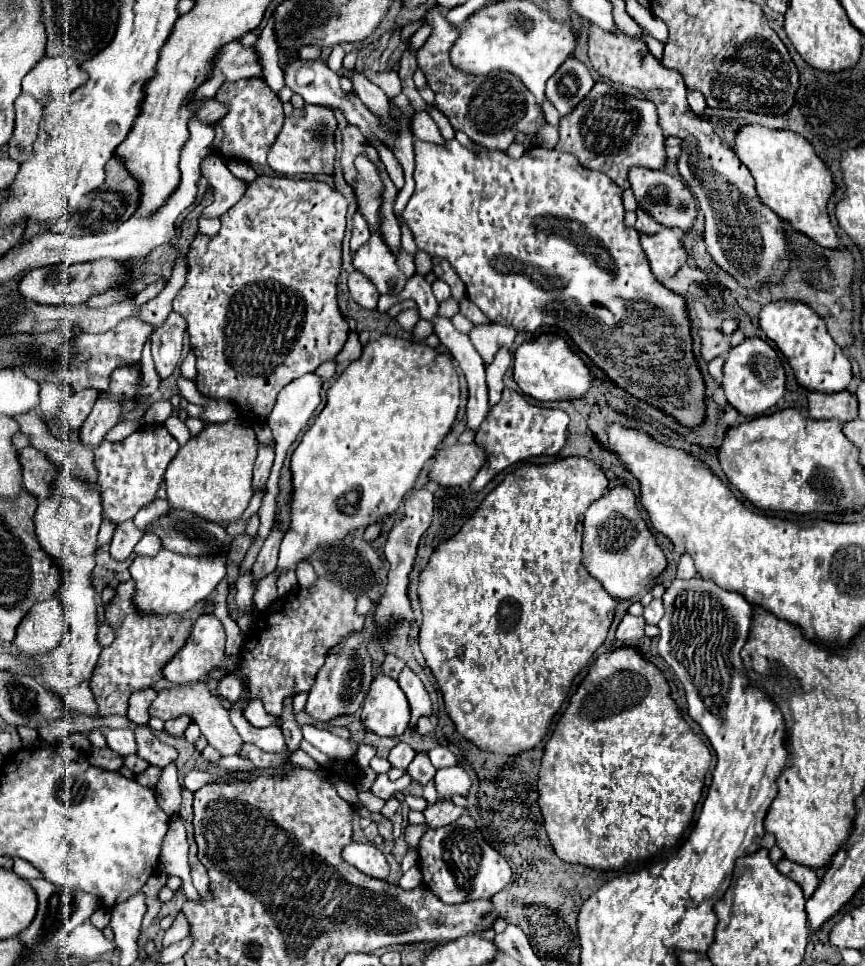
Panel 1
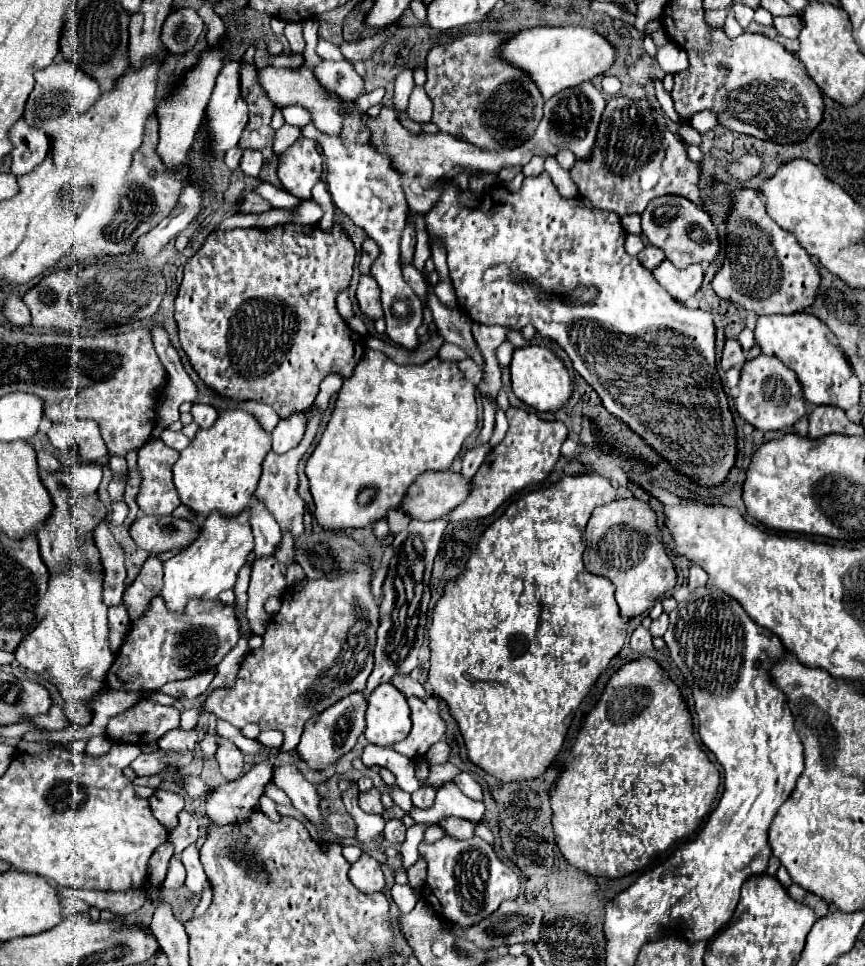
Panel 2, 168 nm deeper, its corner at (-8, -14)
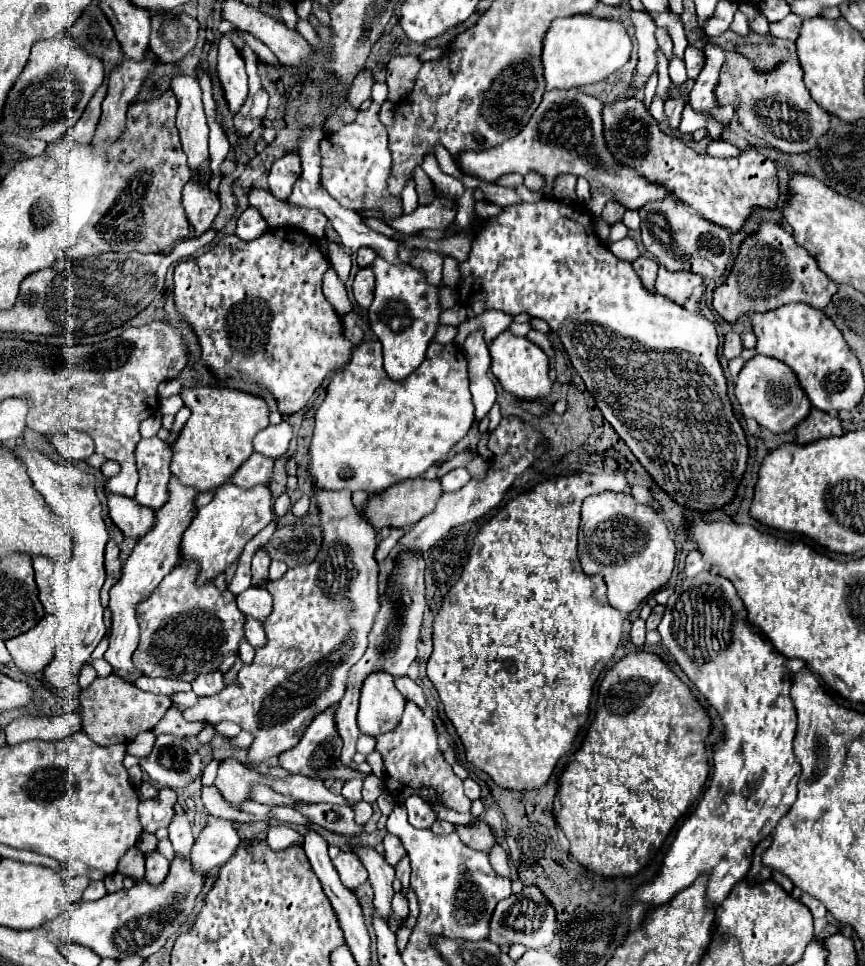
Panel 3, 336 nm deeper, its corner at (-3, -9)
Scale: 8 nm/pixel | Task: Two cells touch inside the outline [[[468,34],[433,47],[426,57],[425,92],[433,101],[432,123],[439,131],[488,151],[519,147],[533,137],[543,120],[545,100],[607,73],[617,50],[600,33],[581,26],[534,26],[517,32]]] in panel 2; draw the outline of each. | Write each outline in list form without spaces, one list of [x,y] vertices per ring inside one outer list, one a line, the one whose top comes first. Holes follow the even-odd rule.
[[[534,26],[506,32],[503,36],[503,42],[496,50],[496,59],[529,75],[543,100],[607,73],[616,60],[617,50],[607,38],[581,26]]]
[[[491,31],[468,34],[433,47],[426,57],[424,71],[427,72],[427,82],[424,88],[433,101],[432,123],[439,131],[449,133],[454,138],[465,140],[466,143],[472,143],[481,149],[501,152],[515,149],[533,137],[537,126],[543,120],[545,100],[529,75],[496,59],[498,44],[503,42],[504,36],[499,32],[499,35],[491,34]]]

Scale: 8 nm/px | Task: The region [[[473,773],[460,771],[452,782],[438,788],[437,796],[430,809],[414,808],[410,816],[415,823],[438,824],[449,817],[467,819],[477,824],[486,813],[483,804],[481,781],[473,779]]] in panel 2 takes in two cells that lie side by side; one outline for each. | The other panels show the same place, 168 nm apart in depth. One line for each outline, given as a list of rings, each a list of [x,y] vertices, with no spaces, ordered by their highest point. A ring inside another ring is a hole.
[[[460,771],[458,775],[454,776],[452,781],[453,784],[457,785],[461,792],[468,795],[470,799],[482,800],[482,788],[481,788],[481,781],[479,779],[473,779],[473,773]]]
[[[449,782],[438,788],[437,796],[430,809],[414,808],[410,816],[415,823],[438,824],[449,817],[467,819],[477,824],[486,813],[483,800],[470,799],[457,785]]]

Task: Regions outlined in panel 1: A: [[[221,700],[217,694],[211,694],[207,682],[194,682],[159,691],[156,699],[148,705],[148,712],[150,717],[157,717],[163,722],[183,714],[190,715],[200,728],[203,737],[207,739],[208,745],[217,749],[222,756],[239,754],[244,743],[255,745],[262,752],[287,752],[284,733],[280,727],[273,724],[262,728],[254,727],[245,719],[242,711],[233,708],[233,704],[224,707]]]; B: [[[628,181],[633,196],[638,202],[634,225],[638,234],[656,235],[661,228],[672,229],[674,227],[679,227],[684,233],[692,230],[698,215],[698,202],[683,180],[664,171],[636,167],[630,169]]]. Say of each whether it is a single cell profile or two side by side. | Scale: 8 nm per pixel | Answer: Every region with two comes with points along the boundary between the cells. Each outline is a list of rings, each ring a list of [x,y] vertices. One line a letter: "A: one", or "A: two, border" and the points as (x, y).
A: two, border (225, 706), (229, 722), (244, 742)
B: two, border (638, 208), (643, 209), (662, 227)

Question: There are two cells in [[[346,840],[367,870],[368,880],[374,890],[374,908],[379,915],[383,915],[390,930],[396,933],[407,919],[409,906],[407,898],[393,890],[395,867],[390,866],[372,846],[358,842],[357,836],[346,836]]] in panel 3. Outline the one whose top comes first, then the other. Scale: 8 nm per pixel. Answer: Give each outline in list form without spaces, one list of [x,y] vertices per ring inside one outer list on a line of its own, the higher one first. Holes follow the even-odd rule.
[[[346,836],[352,852],[364,864],[368,873],[368,880],[374,890],[374,908],[388,921],[391,914],[391,900],[395,894],[393,880],[395,880],[395,867],[390,866],[384,856],[368,844],[358,842],[357,836]]]
[[[396,892],[391,900],[391,914],[388,917],[388,927],[396,933],[408,916],[408,901],[401,892]]]

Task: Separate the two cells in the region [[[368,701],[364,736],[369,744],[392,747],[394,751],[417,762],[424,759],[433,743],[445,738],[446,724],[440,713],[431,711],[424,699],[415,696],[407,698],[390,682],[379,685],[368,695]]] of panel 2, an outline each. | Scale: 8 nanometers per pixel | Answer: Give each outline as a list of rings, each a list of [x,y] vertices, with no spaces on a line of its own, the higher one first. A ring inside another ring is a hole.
[[[385,682],[368,695],[364,736],[369,744],[392,747],[411,732],[408,698]]]
[[[415,696],[408,697],[411,710],[412,728],[404,741],[392,746],[394,751],[409,757],[414,761],[421,761],[433,743],[445,738],[446,724],[440,713],[431,711],[425,700]]]

